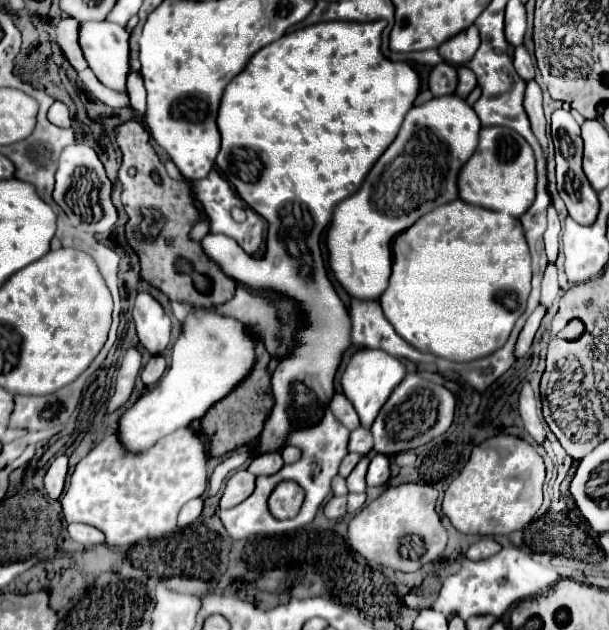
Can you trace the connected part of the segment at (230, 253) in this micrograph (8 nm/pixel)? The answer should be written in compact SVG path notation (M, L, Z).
M380 19L380 21L372 21L372 23L342 23L342 21L328 21L328 23L316 23L316 25L310 25L310 27L304 27L304 29L298 29L298 31L292 31L292 33L286 33L284 37L280 37L278 41L266 45L264 49L260 49L250 61L248 65L244 67L244 71L232 79L232 83L228 83L226 91L224 91L224 97L222 97L222 105L220 105L220 113L218 113L218 129L220 129L220 135L222 135L222 149L216 157L216 165L220 167L220 171L224 173L224 177L236 187L238 195L256 211L260 213L266 221L268 221L268 237L266 237L266 254L264 258L255 258L247 254L236 241L224 241L224 235L214 235L214 233L208 233L204 239L202 239L202 247L204 251L224 269L224 273L228 273L228 277L232 277L234 281L242 283L242 285L248 285L256 291L262 291L262 289L272 289L272 291L278 291L282 295L288 295L292 299L298 301L298 307L302 309L302 323L304 327L298 331L298 347L292 351L292 355L288 359L284 359L274 377L272 377L272 393L274 393L274 407L272 407L272 413L264 425L264 431L260 435L260 445L256 447L256 453L268 453L268 451L278 451L282 449L284 445L284 439L288 435L288 429L292 429L292 423L288 421L288 415L284 411L284 405L286 405L286 399L288 399L288 387L294 383L294 381L303 382L308 389L316 396L318 401L323 406L330 404L330 399L334 395L334 375L336 375L336 369L340 365L340 359L342 359L342 353L350 347L350 333L348 333L348 313L346 313L346 307L344 303L340 301L340 297L336 295L332 283L328 281L326 277L326 269L324 269L324 261L322 261L322 253L320 253L320 235L322 231L328 227L328 221L332 219L332 209L336 203L340 203L342 199L350 197L352 193L356 193L356 189L360 189L364 177L368 175L368 171L372 169L372 165L378 161L378 157L388 149L388 145L396 139L396 133L406 117L406 113L410 111L410 107L414 105L414 99L418 95L418 89L420 89L420 79L418 79L418 73L408 65L408 63L402 63L402 61L388 61L382 53L380 53L380 33L382 29L386 27L386 21Z

